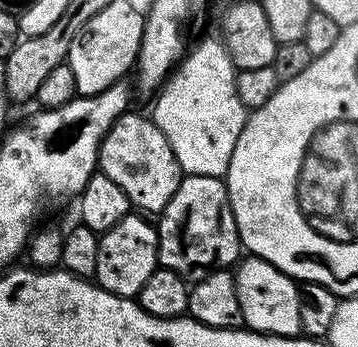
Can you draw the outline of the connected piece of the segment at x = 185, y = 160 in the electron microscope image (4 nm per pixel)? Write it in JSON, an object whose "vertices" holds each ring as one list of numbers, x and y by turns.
{"vertices":[[222,39,203,40,179,61,159,89,153,119,165,134,184,174,226,177,237,138,247,125,248,109,241,106,235,89,235,64]]}

